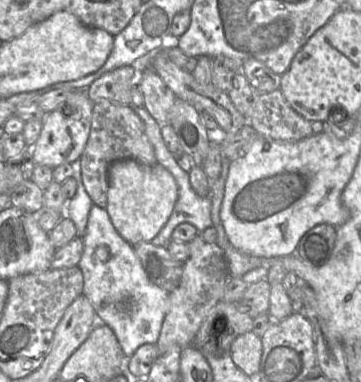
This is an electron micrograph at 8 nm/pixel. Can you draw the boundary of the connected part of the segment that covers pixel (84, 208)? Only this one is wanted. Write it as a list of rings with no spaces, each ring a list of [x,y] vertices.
[[[80,160],[71,163],[72,176],[77,181],[77,191],[75,196],[69,200],[65,208],[65,216],[70,218],[76,226],[77,237],[83,237],[86,231],[88,216],[93,202],[86,192],[82,182]]]

